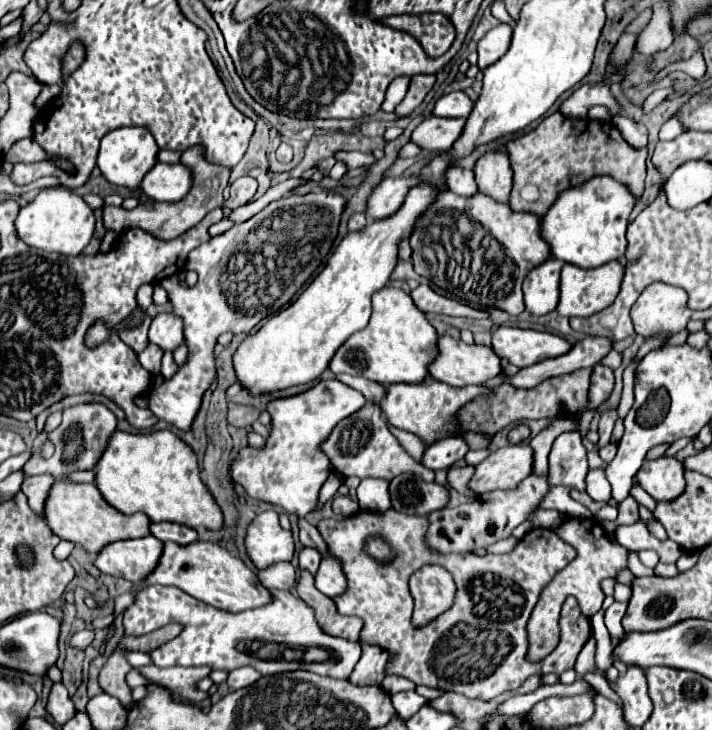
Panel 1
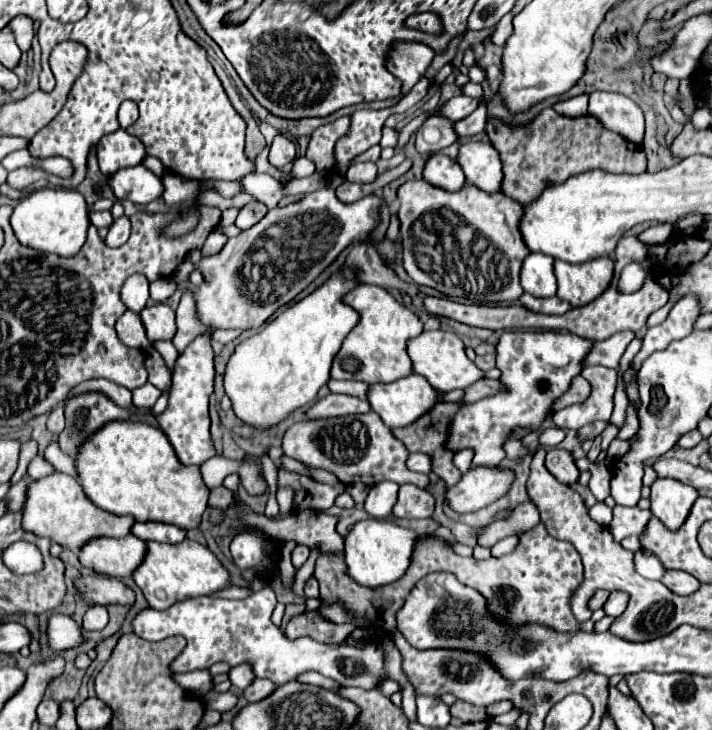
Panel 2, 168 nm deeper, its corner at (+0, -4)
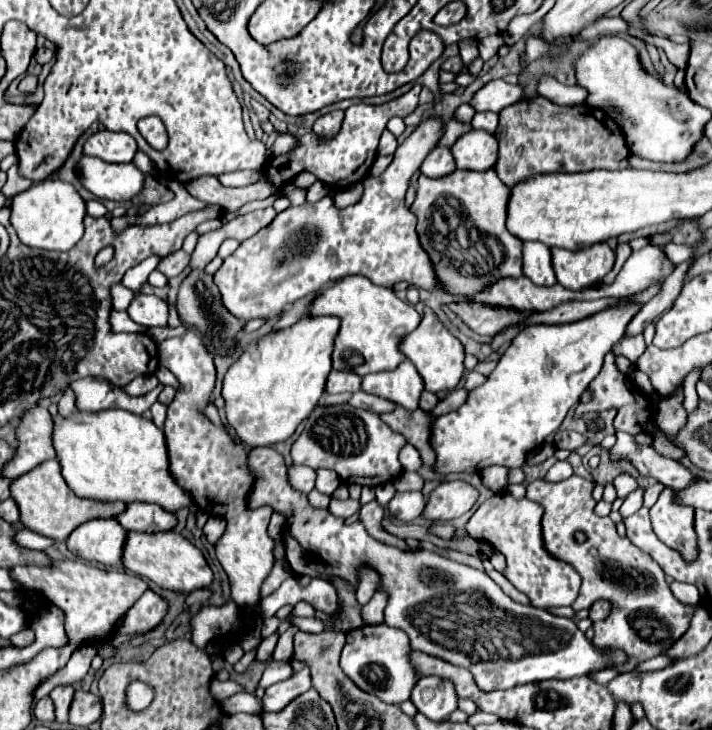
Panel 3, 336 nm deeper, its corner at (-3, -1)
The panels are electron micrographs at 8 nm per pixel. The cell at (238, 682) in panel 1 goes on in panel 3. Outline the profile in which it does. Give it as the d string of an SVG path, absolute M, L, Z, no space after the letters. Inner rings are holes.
M304 666L303 670L299 670L293 678L285 680L285 682L277 682L273 686L269 686L265 690L265 696L261 698L263 702L263 710L269 712L277 712L283 710L293 698L297 698L299 694L307 692L312 687L311 674L309 674L309 666Z

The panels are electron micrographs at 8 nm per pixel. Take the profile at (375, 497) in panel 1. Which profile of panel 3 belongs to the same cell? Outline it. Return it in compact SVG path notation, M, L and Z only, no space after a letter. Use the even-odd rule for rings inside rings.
M389 482L389 484L381 484L381 486L375 487L376 500L381 504L381 506L383 506L383 508L389 504L389 500L393 498L395 492L397 492L397 490L395 490L393 482Z

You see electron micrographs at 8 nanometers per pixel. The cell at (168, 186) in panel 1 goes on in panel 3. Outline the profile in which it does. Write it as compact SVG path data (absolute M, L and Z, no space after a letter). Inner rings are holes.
M83 156L79 162L81 182L99 198L129 202L141 194L145 188L145 174L137 166L129 164L109 164L99 158Z

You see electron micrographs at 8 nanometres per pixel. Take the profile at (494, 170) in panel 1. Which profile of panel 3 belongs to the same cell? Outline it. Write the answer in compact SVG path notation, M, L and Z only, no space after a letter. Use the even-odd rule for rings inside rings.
M469 130L451 148L457 168L461 170L493 170L497 164L497 140L483 130Z

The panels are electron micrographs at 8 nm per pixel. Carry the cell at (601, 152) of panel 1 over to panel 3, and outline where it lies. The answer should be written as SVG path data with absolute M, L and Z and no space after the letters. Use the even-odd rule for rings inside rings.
M537 96L531 100L519 100L499 112L499 126L495 132L499 142L499 160L495 164L495 172L503 184L513 188L515 184L535 176L535 174L551 174L551 172L587 172L595 168L605 170L623 170L629 168L631 150L625 142L623 132L617 122L611 120L603 110L591 106L559 106L551 100Z

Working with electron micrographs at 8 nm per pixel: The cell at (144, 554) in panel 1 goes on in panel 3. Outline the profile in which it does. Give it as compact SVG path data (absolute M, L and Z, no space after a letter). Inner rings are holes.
M93 520L73 530L73 534L67 538L67 548L87 562L115 568L121 564L125 536L127 532L117 520Z

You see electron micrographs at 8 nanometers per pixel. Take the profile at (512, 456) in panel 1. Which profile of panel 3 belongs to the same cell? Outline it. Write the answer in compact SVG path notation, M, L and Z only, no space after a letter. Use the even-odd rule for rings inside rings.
M465 480L441 482L433 492L423 510L423 518L437 522L437 520L451 520L459 518L467 510L475 506L479 498L479 490Z

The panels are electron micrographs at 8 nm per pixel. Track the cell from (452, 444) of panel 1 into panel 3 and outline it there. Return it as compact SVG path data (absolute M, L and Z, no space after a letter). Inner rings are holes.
M403 446L403 450L401 450L401 454L399 454L399 462L403 464L403 468L409 472L417 472L421 466L423 466L423 462L421 462L421 456L417 454L417 450L413 450L413 446Z

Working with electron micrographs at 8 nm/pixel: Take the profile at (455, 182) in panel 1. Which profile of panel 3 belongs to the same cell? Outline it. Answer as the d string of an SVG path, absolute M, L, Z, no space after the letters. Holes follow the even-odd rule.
M433 148L427 154L427 158L419 170L429 178L441 178L441 176L453 174L453 170L457 170L457 166L455 166L455 160L453 160L453 154L449 148Z

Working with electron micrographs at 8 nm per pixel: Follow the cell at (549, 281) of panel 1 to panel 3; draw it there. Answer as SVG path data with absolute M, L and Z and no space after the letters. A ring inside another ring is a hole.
M541 242L523 244L523 274L537 286L555 286L551 250Z

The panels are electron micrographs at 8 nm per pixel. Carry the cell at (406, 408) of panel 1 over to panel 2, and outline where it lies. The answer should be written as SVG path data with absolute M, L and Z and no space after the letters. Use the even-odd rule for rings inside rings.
M412 373L394 383L370 385L368 403L388 427L402 427L422 417L426 409L432 409L436 395L426 379Z

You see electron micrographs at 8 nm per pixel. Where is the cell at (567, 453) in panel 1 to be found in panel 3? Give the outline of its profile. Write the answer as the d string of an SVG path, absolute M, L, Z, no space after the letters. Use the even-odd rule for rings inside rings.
M563 460L563 462L555 462L549 468L549 472L547 472L545 478L551 480L551 482L559 482L559 480L565 480L569 476L573 476L573 468L571 468L571 464L567 460Z

